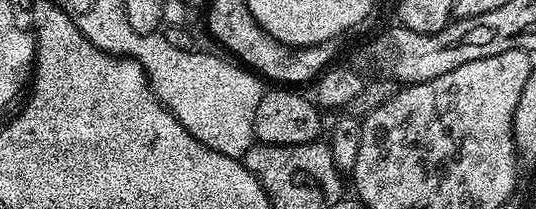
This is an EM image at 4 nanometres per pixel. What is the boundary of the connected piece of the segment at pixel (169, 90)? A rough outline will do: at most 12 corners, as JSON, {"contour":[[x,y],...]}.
{"contour":[[93,28],[87,43],[146,70],[191,137],[242,158],[265,91],[256,73],[163,34]]}

